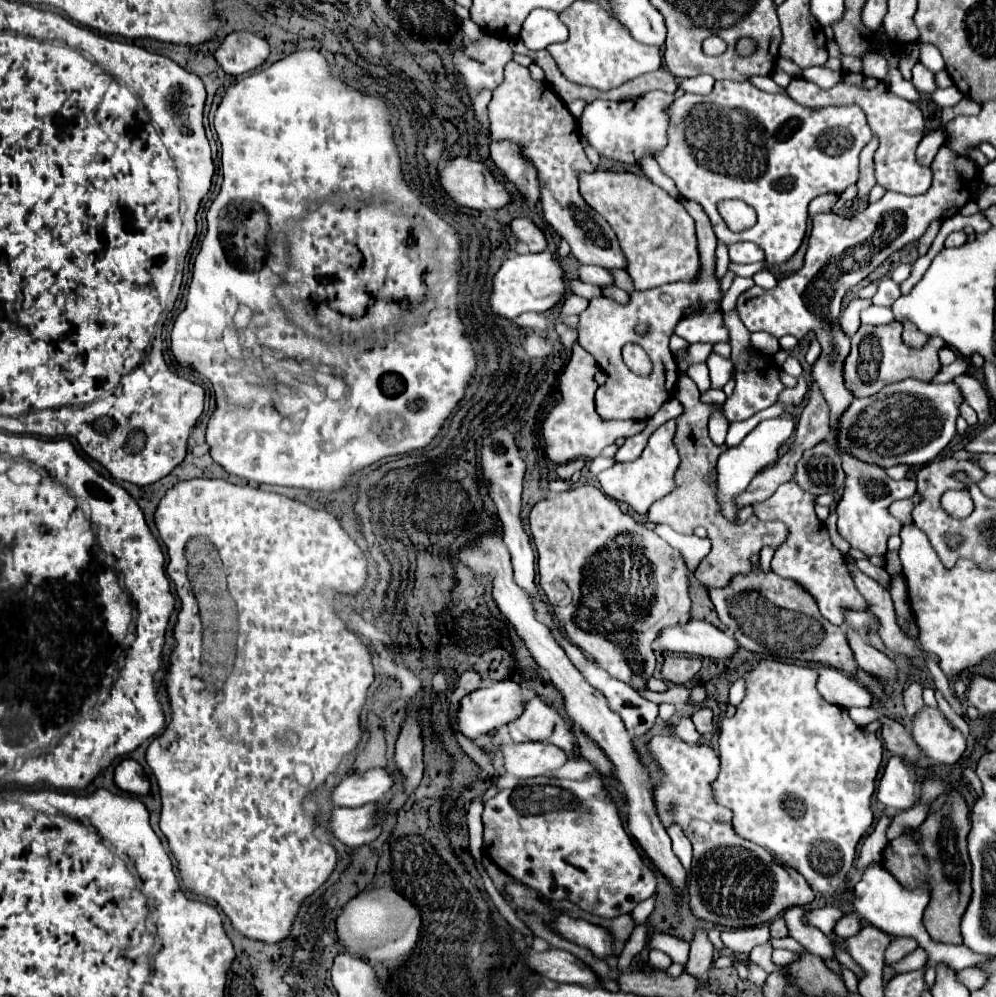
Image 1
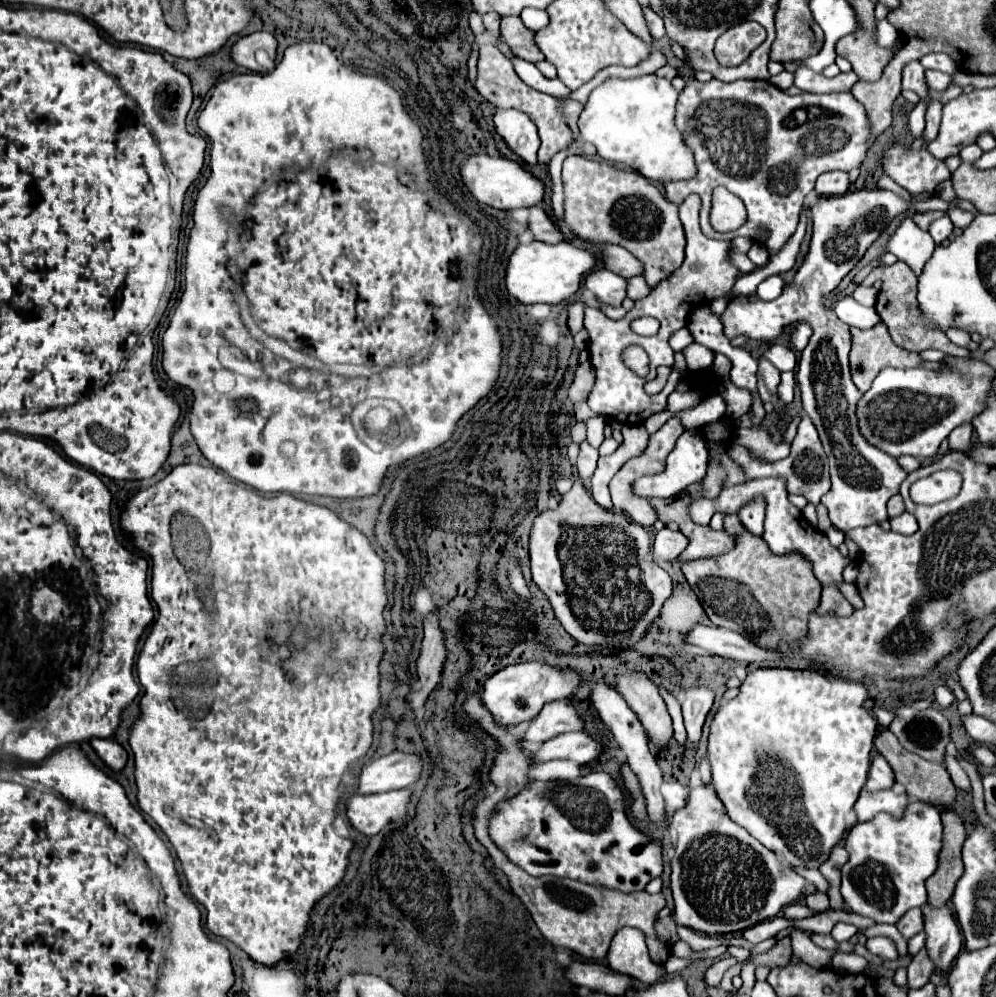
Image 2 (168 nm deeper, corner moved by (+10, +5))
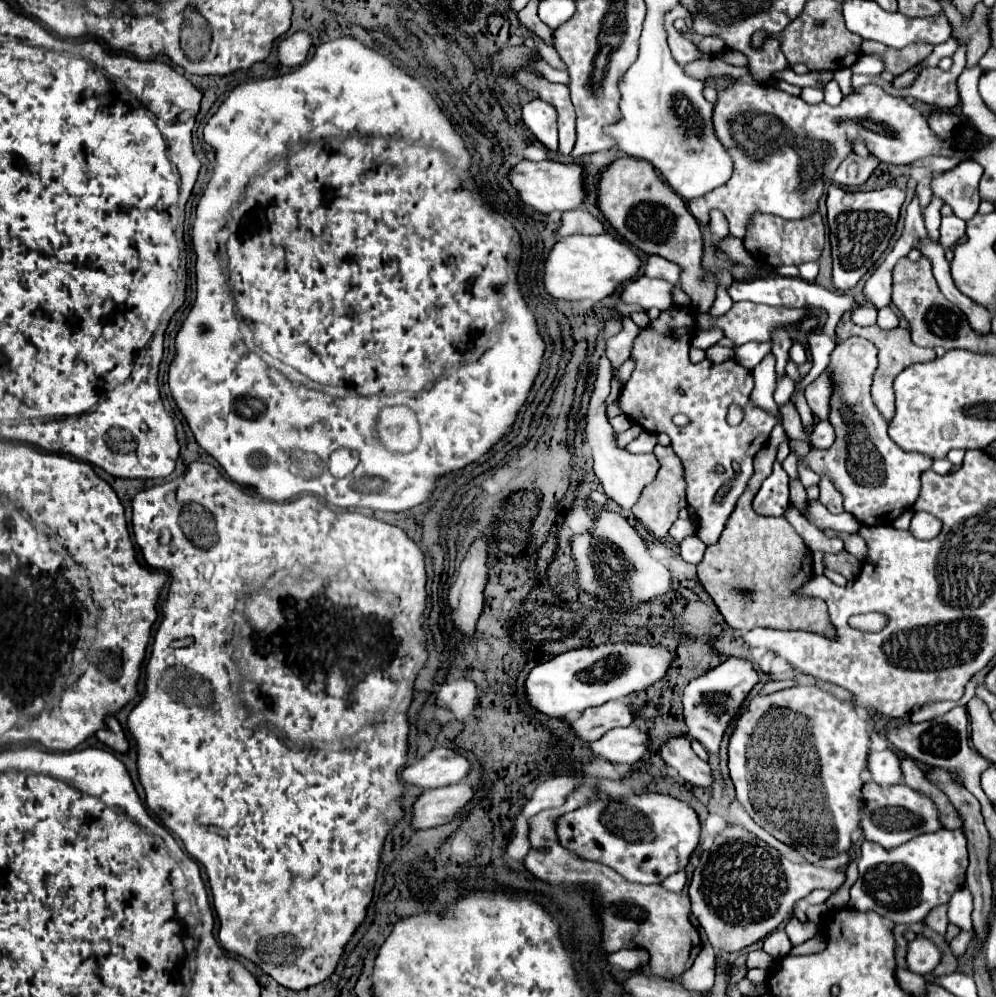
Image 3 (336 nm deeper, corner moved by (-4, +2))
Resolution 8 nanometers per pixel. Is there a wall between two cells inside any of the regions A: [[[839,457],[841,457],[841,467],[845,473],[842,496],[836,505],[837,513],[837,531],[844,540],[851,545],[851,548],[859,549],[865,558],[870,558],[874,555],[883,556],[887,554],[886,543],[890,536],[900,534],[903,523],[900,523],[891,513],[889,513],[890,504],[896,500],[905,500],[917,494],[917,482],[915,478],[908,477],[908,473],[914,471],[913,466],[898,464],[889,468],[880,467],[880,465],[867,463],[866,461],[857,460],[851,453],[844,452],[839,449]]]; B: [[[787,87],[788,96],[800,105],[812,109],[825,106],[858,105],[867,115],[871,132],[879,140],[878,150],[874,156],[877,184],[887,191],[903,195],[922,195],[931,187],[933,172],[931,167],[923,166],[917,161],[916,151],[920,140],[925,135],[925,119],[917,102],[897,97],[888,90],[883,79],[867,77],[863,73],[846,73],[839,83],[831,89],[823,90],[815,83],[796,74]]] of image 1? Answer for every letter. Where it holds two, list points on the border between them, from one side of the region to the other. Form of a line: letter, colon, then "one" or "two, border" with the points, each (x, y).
A: two, border (887, 468), (886, 472), (892, 478), (901, 479), (907, 477)
B: one

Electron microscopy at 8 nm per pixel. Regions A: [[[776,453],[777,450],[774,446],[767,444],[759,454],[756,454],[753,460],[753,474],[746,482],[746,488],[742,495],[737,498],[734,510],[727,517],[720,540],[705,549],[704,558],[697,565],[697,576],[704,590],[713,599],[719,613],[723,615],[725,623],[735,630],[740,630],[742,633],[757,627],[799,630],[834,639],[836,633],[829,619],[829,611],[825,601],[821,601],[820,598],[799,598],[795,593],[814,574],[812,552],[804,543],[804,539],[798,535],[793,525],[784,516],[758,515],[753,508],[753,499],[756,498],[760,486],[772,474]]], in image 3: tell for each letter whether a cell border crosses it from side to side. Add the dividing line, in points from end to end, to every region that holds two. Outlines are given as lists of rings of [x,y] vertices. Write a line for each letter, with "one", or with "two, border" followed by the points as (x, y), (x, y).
A: one

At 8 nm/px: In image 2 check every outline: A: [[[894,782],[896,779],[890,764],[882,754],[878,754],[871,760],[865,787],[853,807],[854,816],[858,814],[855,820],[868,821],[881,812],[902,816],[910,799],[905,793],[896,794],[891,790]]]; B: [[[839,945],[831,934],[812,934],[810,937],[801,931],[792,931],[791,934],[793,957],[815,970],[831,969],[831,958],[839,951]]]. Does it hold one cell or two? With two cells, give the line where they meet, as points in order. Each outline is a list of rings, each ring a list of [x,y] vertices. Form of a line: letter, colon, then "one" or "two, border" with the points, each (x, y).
A: two, border (864, 788), (871, 791), (890, 789)
B: two, border (809, 939), (817, 945), (834, 952)

